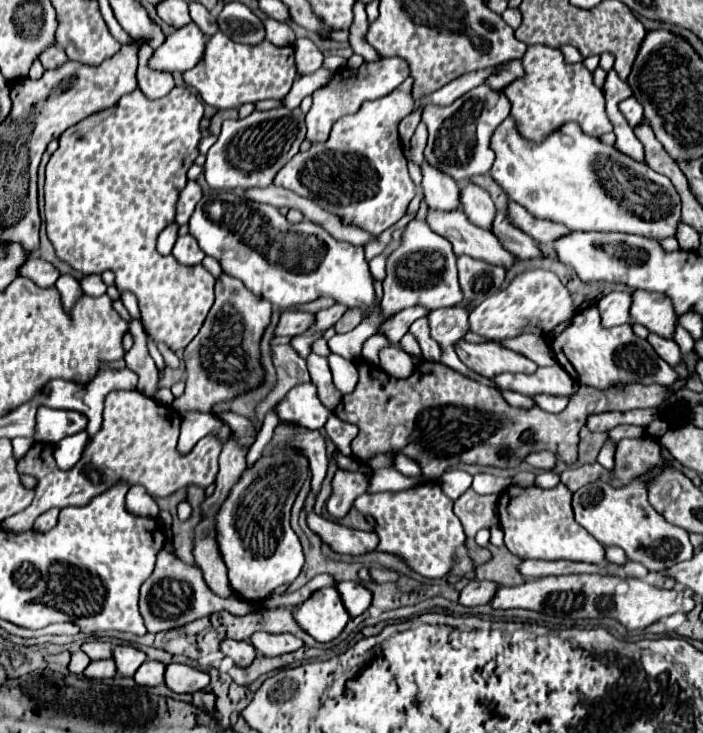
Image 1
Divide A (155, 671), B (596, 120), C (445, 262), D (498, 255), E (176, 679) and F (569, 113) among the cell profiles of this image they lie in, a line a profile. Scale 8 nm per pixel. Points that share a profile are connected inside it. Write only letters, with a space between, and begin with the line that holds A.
A
B F
C
D
E

